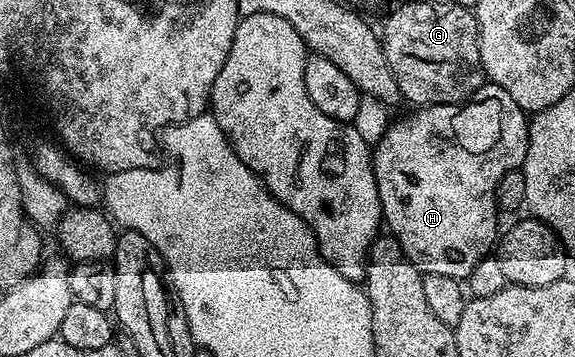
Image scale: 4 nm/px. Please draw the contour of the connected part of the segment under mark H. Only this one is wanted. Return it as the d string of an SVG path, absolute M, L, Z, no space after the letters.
M488 82L486 85L478 87L471 94L471 98L464 102L438 103L432 107L416 106L412 111L415 111L412 115L407 115L404 119L397 120L396 123L394 120L373 147L371 164L373 165L373 173L377 181L377 193L381 201L381 209L383 210L383 223L386 230L394 235L395 240L401 245L401 249L407 254L409 261L415 263L418 271L422 271L424 275L441 273L443 277L453 277L463 281L468 278L468 275L473 273L474 267L483 258L492 254L493 248L500 238L501 226L499 227L499 218L501 218L501 212L495 206L497 181L501 177L505 177L505 173L518 171L523 166L525 153L527 152L529 115L528 112L522 111L519 108L517 101L513 101L513 97L509 97L509 93L505 93L505 89L501 89L493 82Z

